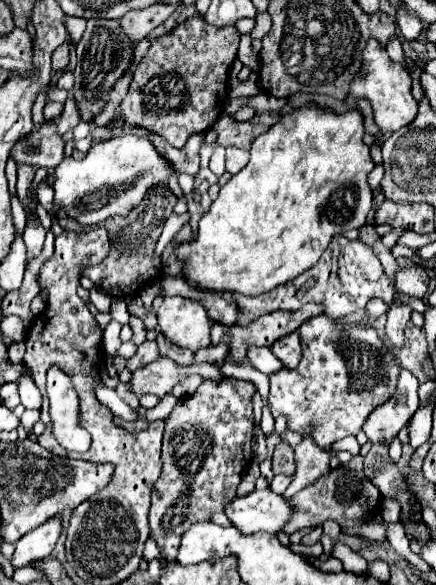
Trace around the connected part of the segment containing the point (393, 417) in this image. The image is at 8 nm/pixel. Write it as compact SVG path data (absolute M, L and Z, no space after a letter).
M404 369L400 373L396 395L388 403L376 407L370 413L368 421L364 421L362 431L366 433L370 443L388 441L388 445L390 445L392 443L390 435L394 435L394 439L398 437L400 429L416 413L418 405L420 405L420 401L418 401L418 381L410 371Z

